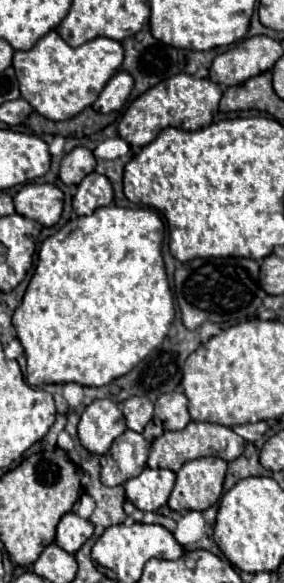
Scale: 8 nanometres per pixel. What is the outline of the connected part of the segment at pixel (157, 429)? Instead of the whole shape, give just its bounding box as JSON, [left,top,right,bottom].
[142,420,164,442]

